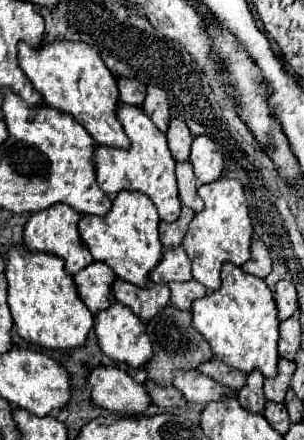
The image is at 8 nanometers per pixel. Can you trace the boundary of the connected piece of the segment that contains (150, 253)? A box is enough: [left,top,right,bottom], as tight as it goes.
[78,190,162,286]

